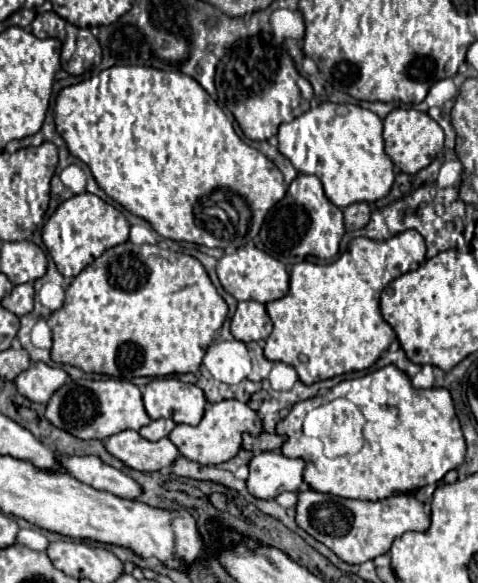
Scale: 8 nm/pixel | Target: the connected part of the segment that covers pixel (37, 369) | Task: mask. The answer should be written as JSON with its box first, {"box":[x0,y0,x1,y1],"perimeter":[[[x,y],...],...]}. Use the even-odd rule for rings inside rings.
{"box":[16,362,68,404],"perimeter":[[[34,362],[16,378],[16,388],[22,396],[32,402],[46,404],[50,396],[68,380],[68,374],[62,368],[52,368],[44,362]]]}

